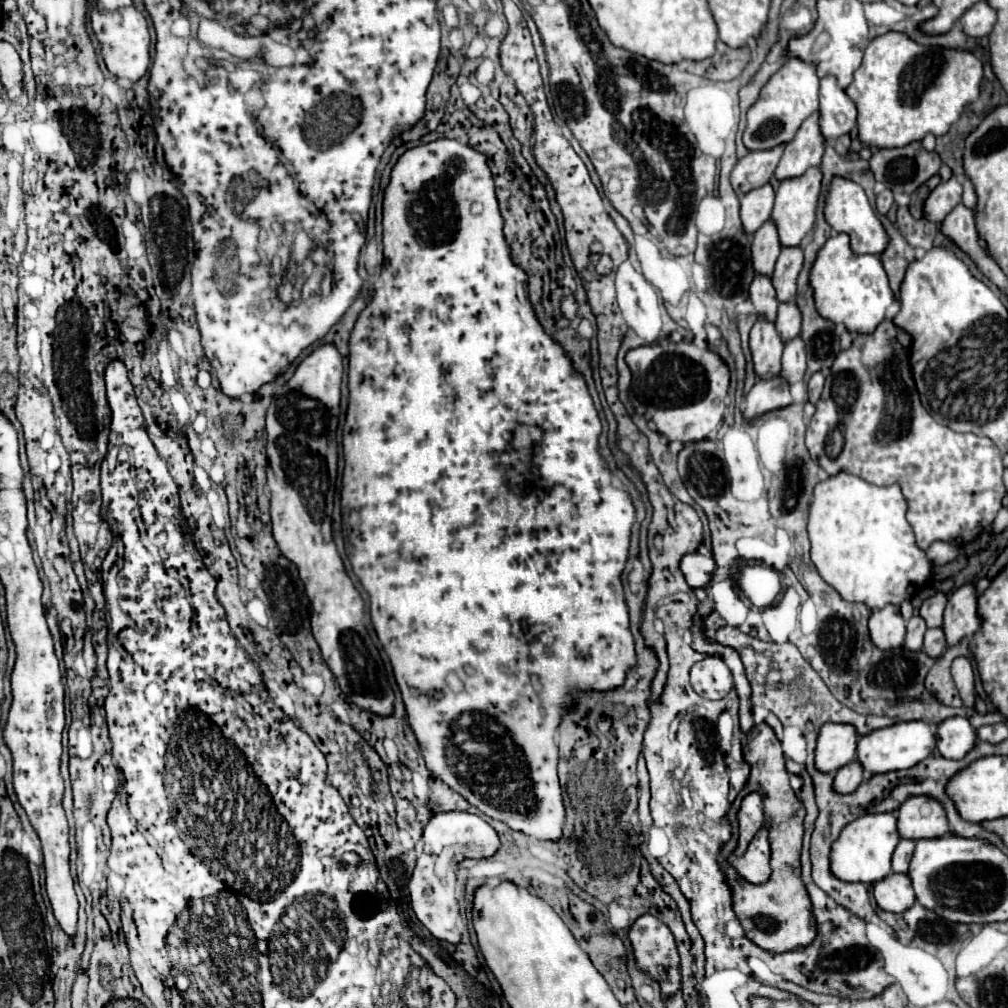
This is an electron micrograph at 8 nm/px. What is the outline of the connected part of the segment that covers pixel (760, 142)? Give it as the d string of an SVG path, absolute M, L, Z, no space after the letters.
M791 57L763 87L759 101L747 113L747 129L743 133L743 143L749 151L769 149L777 143L791 141L799 131L801 123L819 109L819 77L817 65Z

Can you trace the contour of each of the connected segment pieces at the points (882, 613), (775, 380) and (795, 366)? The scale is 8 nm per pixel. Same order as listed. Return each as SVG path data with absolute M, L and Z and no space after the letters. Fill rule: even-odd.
M887 605L873 611L869 619L869 633L879 649L901 647L907 633L907 623L897 605Z
M775 375L771 379L757 379L753 389L745 397L745 417L753 419L761 413L791 405L793 397L789 393L789 383L781 377Z
M797 335L795 339L791 339L785 345L781 375L785 375L785 379L789 379L789 383L795 383L795 381L799 381L799 379L805 377L805 371L807 371L805 343L803 343L801 335Z

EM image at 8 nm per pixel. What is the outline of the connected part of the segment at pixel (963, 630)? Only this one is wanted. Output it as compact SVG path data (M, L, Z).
M965 583L951 593L943 621L943 631L949 645L957 645L963 637L971 637L981 629L983 619L979 615L977 599L979 595L975 583Z

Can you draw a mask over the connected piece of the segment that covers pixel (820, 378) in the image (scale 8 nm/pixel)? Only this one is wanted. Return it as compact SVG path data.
M821 371L813 373L813 377L809 379L809 401L811 401L811 403L817 403L817 399L821 397L823 383L825 383L825 375L823 375Z

